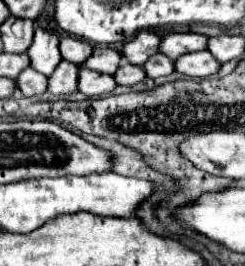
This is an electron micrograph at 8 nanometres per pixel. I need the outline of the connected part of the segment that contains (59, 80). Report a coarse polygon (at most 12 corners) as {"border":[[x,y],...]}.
{"border":[[60,61],[48,79],[52,95],[78,91],[78,65]]}

